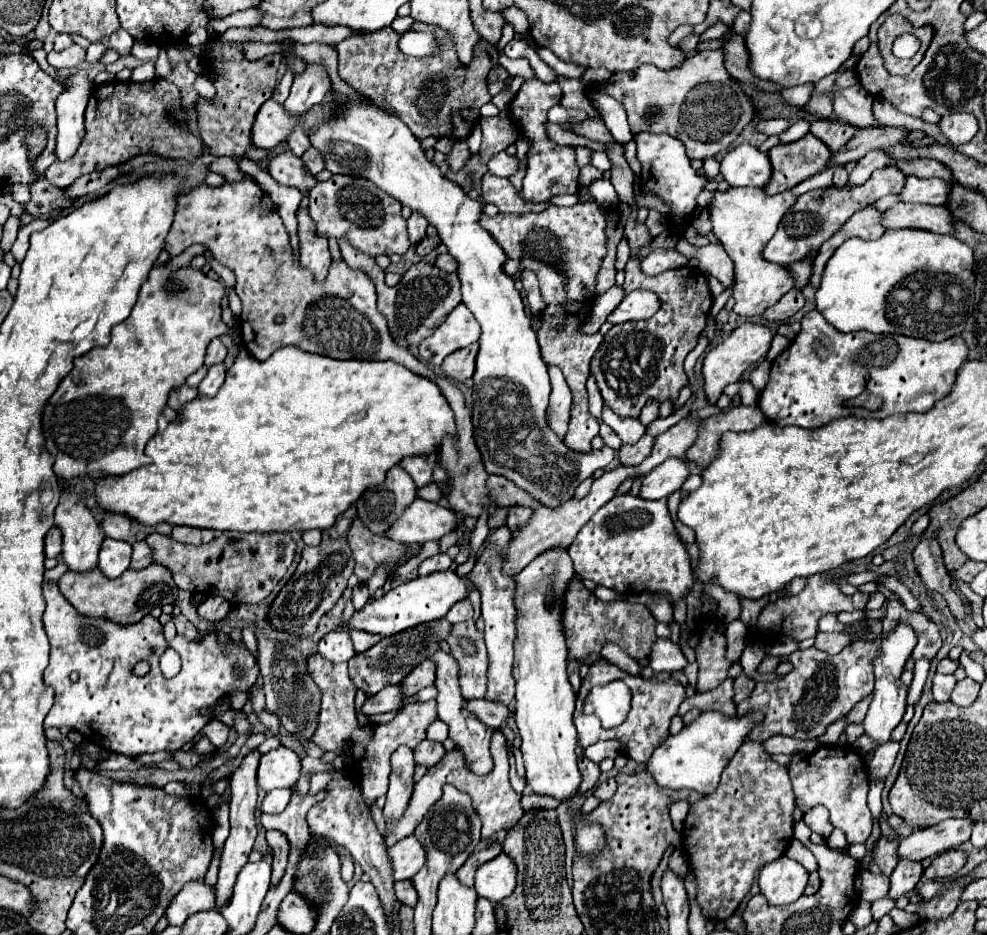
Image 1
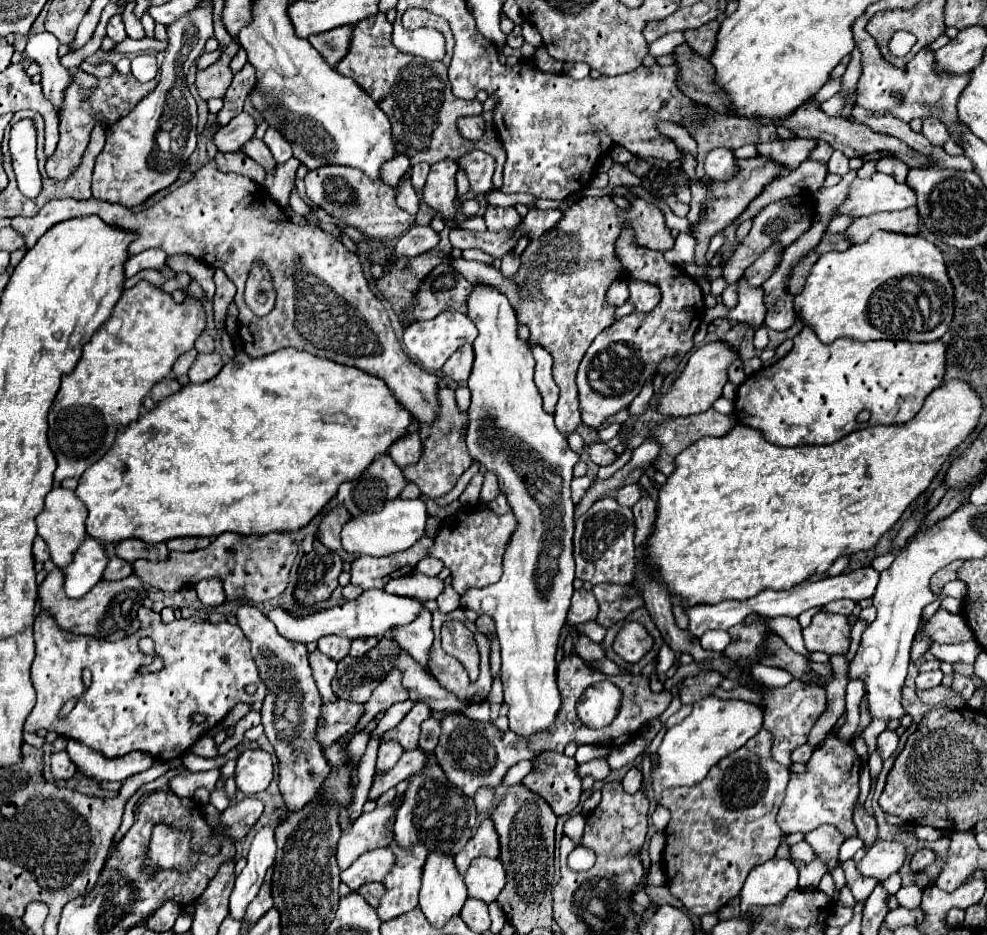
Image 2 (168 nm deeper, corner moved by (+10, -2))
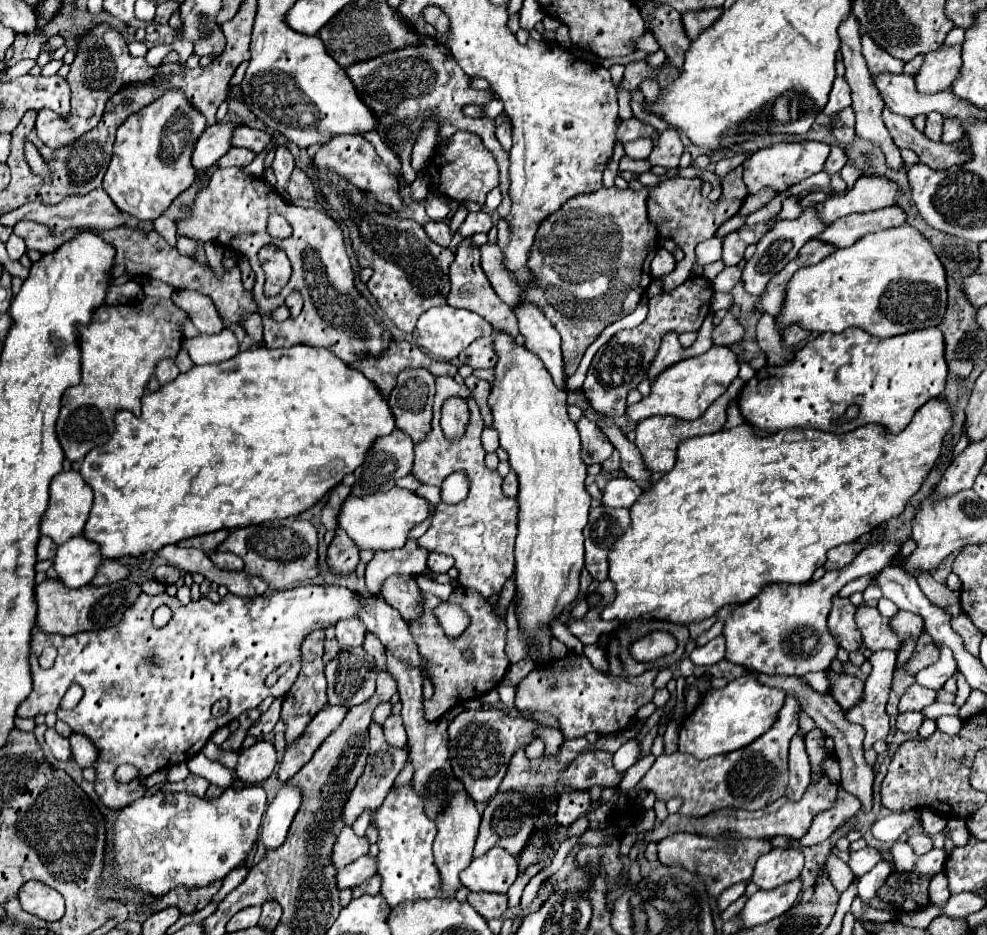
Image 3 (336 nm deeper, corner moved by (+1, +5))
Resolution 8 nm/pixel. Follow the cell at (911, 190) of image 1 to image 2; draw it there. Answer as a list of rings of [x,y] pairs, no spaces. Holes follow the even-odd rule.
[[[875,173],[871,179],[855,179],[849,197],[837,213],[849,213],[855,217],[907,209],[917,203],[917,195],[907,183],[897,183],[885,173]]]

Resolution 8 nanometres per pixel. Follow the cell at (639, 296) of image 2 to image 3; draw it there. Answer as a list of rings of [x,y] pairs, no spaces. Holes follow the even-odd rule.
[[[738,166],[734,172],[730,172],[724,178],[724,184],[722,184],[722,198],[724,200],[718,200],[718,202],[710,202],[708,198],[700,196],[700,184],[702,184],[700,178],[660,180],[654,188],[650,188],[650,196],[648,196],[648,202],[646,202],[650,224],[654,224],[658,228],[660,236],[672,236],[672,240],[684,250],[684,260],[678,262],[678,268],[660,278],[664,282],[664,292],[674,290],[676,286],[680,286],[690,276],[690,270],[692,270],[694,260],[696,260],[696,254],[694,254],[696,244],[702,242],[702,240],[712,238],[716,228],[740,210],[740,206],[742,206],[742,202],[748,194],[748,190],[742,182],[742,170],[744,168]]]

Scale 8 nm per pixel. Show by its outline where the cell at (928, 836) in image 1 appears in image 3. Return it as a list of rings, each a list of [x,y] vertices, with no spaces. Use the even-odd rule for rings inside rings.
[[[862,848],[858,852],[850,852],[850,860],[848,860],[848,866],[850,870],[854,872],[856,878],[864,876],[866,872],[870,872],[870,868],[874,868],[874,864],[880,860],[880,852],[876,848]]]

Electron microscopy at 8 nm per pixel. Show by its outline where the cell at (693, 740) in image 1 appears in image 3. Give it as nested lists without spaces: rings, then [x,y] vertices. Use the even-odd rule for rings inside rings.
[[[752,674],[736,678],[728,682],[722,690],[706,694],[702,706],[686,716],[680,726],[678,750],[684,754],[692,754],[698,760],[740,750],[774,726],[774,722],[778,720],[778,712],[782,710],[784,698],[786,692],[782,692],[782,688],[764,686]]]

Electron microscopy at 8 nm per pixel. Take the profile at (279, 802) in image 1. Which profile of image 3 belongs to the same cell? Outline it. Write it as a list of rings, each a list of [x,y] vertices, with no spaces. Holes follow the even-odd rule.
[[[262,786],[226,788],[218,798],[194,796],[188,792],[154,792],[142,796],[122,808],[114,820],[114,882],[118,888],[130,888],[142,896],[160,898],[172,888],[202,888],[216,880],[224,880],[238,868],[258,840],[262,814],[266,812],[266,792]]]

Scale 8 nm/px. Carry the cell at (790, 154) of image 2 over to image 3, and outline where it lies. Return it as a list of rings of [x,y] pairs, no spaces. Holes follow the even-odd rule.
[[[790,142],[790,144],[774,144],[770,148],[758,150],[742,164],[744,184],[748,188],[748,194],[758,194],[762,188],[772,188],[774,192],[788,190],[790,186],[820,172],[824,168],[828,152],[830,146],[824,142]]]

